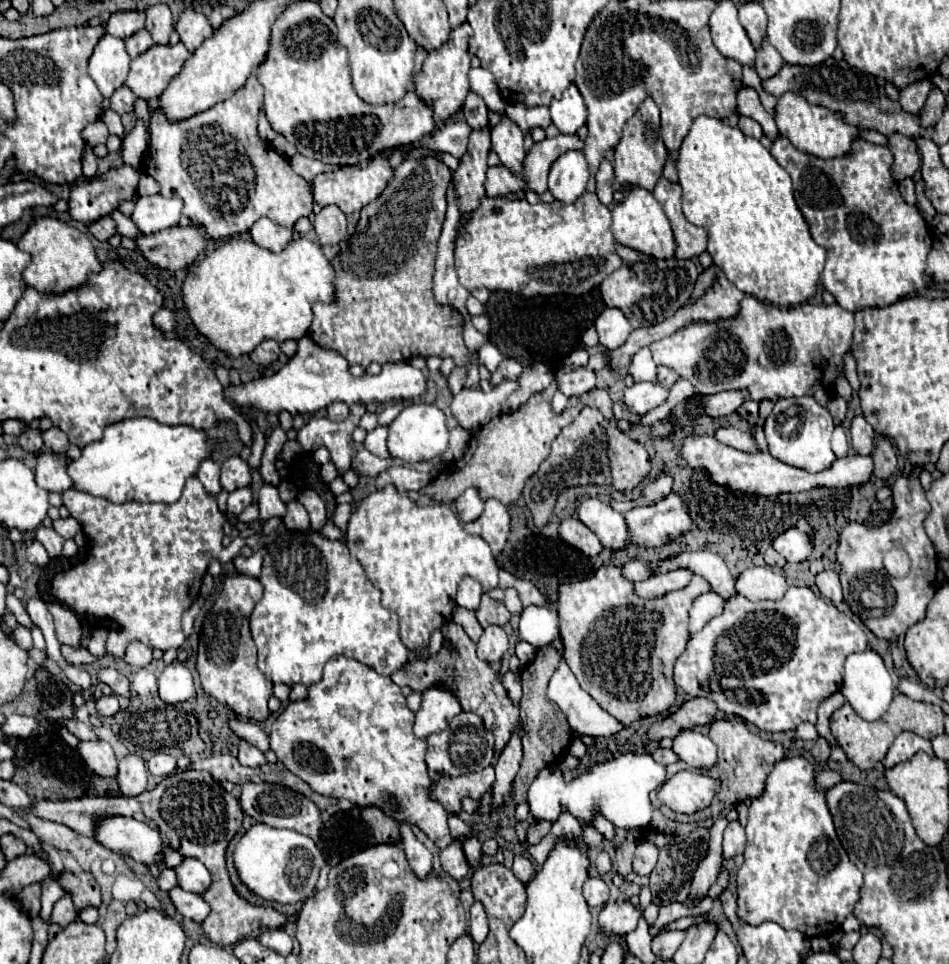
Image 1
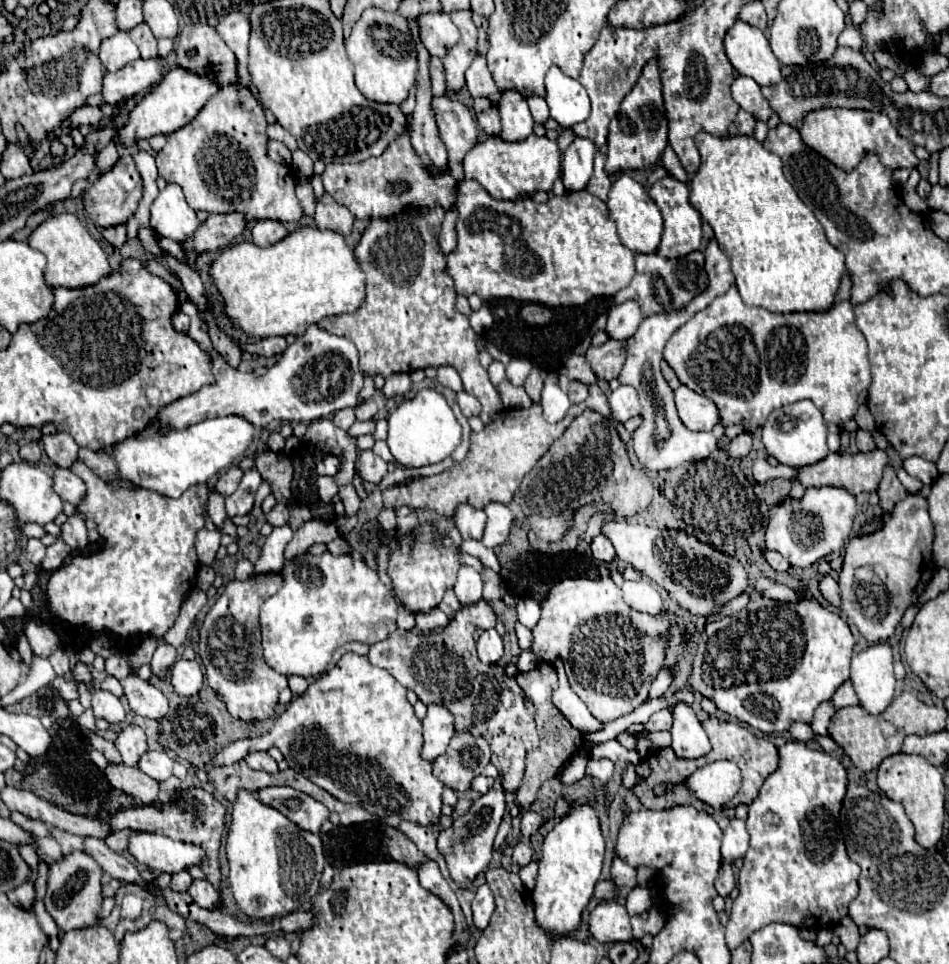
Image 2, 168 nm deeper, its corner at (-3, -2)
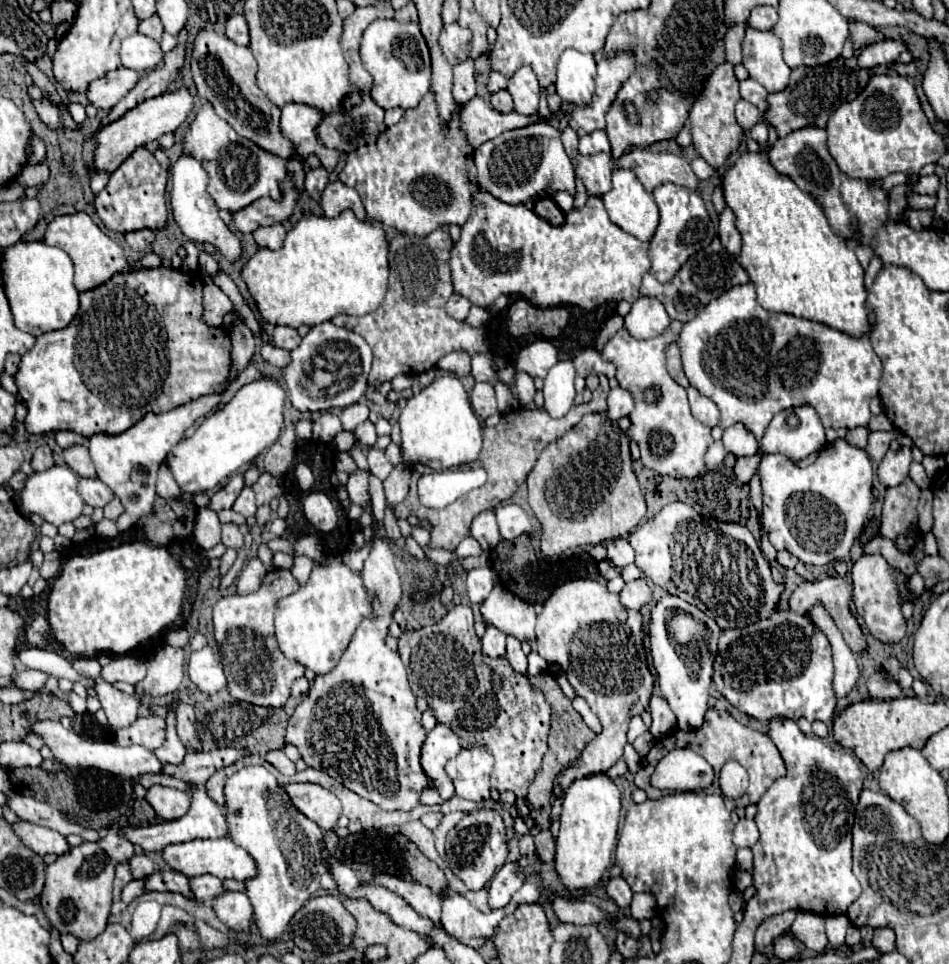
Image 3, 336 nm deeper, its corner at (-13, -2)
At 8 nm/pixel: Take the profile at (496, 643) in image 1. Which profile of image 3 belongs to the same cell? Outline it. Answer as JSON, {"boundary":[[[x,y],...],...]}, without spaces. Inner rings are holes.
{"boundary":[[[488,624],[486,634],[482,636],[482,650],[484,650],[484,654],[488,654],[490,658],[500,658],[500,656],[504,656],[504,654],[506,654],[506,634]]]}

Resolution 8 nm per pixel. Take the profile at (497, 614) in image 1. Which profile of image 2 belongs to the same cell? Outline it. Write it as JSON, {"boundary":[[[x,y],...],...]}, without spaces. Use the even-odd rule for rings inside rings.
{"boundary":[[[480,600],[462,610],[474,624],[470,624],[468,618],[460,614],[460,620],[452,618],[446,628],[434,630],[428,636],[414,630],[394,630],[382,642],[370,646],[368,658],[374,666],[386,668],[404,688],[414,690],[424,704],[446,706],[446,710],[454,714],[456,730],[470,730],[472,734],[486,738],[492,750],[490,762],[498,768],[502,788],[506,792],[516,792],[524,776],[526,752],[538,744],[534,704],[524,696],[516,680],[506,676],[502,666],[482,664],[476,656],[472,638],[474,626],[482,630],[496,626],[496,618],[488,602]],[[456,668],[462,670],[456,674]]]}

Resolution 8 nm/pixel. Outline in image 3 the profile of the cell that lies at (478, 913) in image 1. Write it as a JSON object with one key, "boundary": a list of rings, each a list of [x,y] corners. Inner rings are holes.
{"boundary":[[[518,862],[514,864],[504,864],[492,878],[490,882],[490,890],[488,890],[488,906],[492,910],[504,908],[510,898],[516,894],[516,890],[520,890],[520,886],[524,884],[524,870],[520,868]]]}

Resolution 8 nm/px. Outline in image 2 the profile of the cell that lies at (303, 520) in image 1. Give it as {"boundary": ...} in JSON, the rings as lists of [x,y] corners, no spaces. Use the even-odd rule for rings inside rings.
{"boundary":[[[310,520],[306,522],[300,530],[294,532],[294,538],[290,540],[290,544],[286,546],[286,560],[298,556],[298,554],[304,554],[312,544],[318,544],[318,542],[330,542],[338,538],[338,530],[334,524],[326,524],[326,522],[320,522],[320,520]]]}

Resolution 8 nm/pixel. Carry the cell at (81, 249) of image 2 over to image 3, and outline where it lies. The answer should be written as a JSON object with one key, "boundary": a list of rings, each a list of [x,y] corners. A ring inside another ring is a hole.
{"boundary":[[[76,212],[76,214],[68,214],[68,216],[56,216],[46,228],[44,242],[48,246],[62,248],[70,256],[70,260],[74,264],[74,286],[76,286],[78,292],[92,290],[92,288],[108,282],[116,272],[126,272],[128,270],[124,250],[112,238],[108,238],[94,224],[94,220],[86,212]]]}

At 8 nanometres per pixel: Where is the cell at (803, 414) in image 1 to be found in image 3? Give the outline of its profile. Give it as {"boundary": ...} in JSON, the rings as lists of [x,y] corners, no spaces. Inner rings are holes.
{"boundary":[[[796,406],[778,412],[762,438],[764,452],[784,454],[794,462],[820,452],[826,444],[824,426],[812,406]]]}

